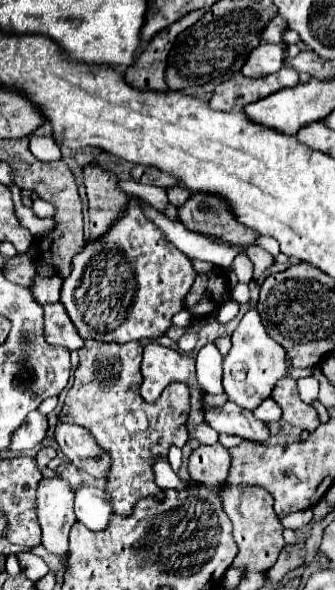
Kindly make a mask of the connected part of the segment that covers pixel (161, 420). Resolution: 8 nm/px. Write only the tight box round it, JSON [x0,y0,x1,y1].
[58,340,188,514]

